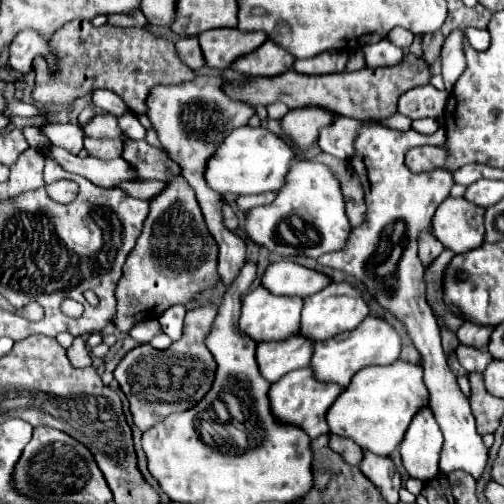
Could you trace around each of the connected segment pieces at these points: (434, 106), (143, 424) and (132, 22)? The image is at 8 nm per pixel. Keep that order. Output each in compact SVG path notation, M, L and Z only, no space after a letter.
M431 84L421 86L421 88L413 88L409 92L405 92L399 98L399 112L409 116L409 118L437 118L443 114L445 106L447 106L447 98L449 92L439 92L435 90Z
M203 306L187 312L181 340L173 342L167 350L155 350L149 344L137 346L115 368L115 380L129 398L133 420L141 430L149 430L173 412L193 408L193 404L197 404L209 392L217 364L211 352L205 348L203 340L209 334L215 316L215 306Z
M133 10L127 14L109 16L109 24L113 24L113 26L147 26L147 18L141 10Z

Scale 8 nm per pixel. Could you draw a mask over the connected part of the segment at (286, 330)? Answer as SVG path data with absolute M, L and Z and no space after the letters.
M259 286L243 298L239 328L241 328L241 332L245 332L247 336L251 336L257 342L285 340L285 338L299 332L301 308L303 308L303 298L299 298L299 296L273 296L267 288Z

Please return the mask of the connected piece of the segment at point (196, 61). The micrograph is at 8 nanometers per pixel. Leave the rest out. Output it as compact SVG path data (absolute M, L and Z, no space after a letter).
M181 38L177 44L177 54L181 56L181 60L193 68L193 70L201 70L205 66L205 58L203 58L203 52L199 48L199 42L197 38Z

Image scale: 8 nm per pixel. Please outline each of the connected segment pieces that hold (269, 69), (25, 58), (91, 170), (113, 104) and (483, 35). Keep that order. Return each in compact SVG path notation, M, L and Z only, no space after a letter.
M267 40L263 46L253 50L247 56L241 56L233 62L233 70L249 76L277 76L293 68L295 56L289 54L283 46Z
M35 30L19 32L11 44L11 68L21 74L27 74L27 72L31 72L33 58L37 58L37 56L43 56L47 60L51 74L59 72L59 66L57 66L59 56L53 52L51 42L45 36L37 34Z
M53 144L43 146L41 154L53 156L57 162L61 162L61 166L69 168L69 172L77 172L77 174L85 176L87 180L91 180L93 184L103 186L103 188L115 188L123 182L137 180L135 170L123 158L113 158L113 160L101 160L101 158L93 158L93 156L79 158Z
M95 90L92 93L92 102L96 108L117 117L129 112L129 109L123 100L109 90Z
M467 28L467 30L465 30L465 34L467 34L467 38L469 38L469 42L471 42L471 46L473 46L475 50L483 52L483 50L487 50L487 48L489 48L489 32L487 32L487 30Z

